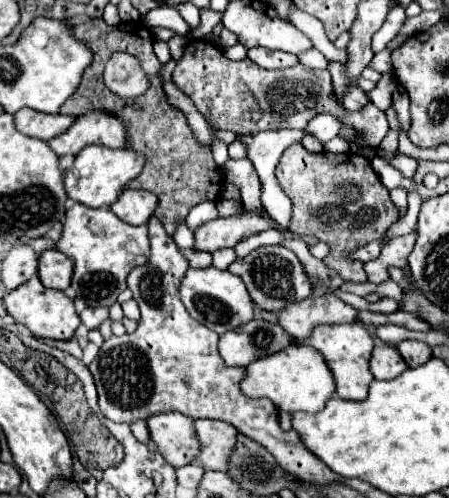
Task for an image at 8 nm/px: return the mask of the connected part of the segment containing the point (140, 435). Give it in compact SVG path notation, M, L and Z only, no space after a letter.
M135 421L135 423L131 423L131 431L133 431L133 435L139 439L139 441L143 441L143 443L151 443L151 437L149 437L149 429L147 429L147 423L145 421Z

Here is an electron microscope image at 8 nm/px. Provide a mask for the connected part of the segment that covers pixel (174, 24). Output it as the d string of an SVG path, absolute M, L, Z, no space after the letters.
M159 7L159 9L151 10L147 13L147 17L143 17L143 23L151 29L151 27L169 27L173 29L177 35L183 35L189 31L189 25L183 21L183 17L179 15L179 11L175 7Z

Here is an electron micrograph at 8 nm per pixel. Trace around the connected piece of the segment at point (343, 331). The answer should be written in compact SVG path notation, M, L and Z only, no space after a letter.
M361 323L355 325L319 325L315 327L313 335L305 345L311 345L319 349L329 365L329 369L335 375L335 387L337 395L341 399L351 399L351 401L365 401L369 385L373 381L371 369L369 369L369 359L373 353L373 337L367 333L367 329Z

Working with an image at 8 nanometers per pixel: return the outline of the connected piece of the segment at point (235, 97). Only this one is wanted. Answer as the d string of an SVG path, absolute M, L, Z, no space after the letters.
M189 41L183 57L173 69L171 79L185 95L193 99L195 107L217 129L229 129L239 135L255 135L267 129L305 129L307 121L319 113L331 113L343 123L353 125L367 145L381 143L389 131L385 113L373 103L367 103L355 113L343 109L335 99L329 71L313 71L303 65L267 71L247 59L229 61L221 49L213 47L209 41Z

